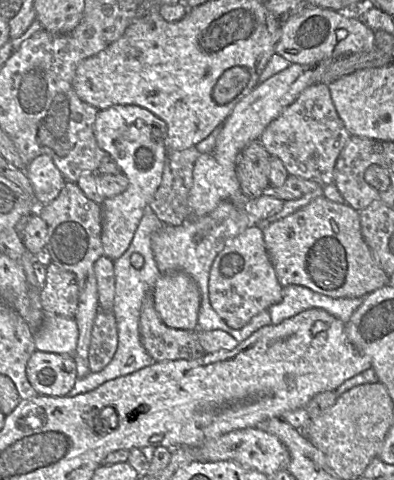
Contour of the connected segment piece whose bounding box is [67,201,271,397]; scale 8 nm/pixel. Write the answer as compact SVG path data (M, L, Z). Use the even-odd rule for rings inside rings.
M222 201L210 213L202 217L188 219L177 226L164 225L147 207L128 249L120 258L113 261L115 274L113 312L118 329L118 346L114 357L101 371L89 372L83 378L78 378L67 396L75 397L92 391L107 381L132 374L155 362L142 345L139 319L145 298L152 293L157 280L162 274L182 271L197 284L201 299L197 330L223 330L240 343L253 332L264 326L271 325L271 317L267 309L253 316L244 327L240 329L230 328L212 308L209 301L209 274L215 257L230 239L239 235L252 223L253 220L248 214L247 206L235 207L229 201ZM135 253L143 257L144 263L141 268L134 268L131 264L131 256Z

